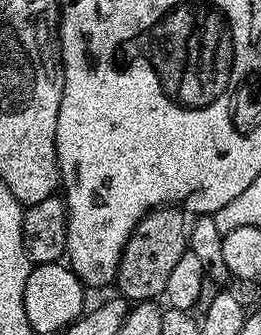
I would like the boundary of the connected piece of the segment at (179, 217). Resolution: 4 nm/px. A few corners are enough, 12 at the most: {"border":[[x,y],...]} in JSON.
{"border":[[178,206],[148,211],[121,253],[114,286],[132,304],[165,293],[189,250]]}

